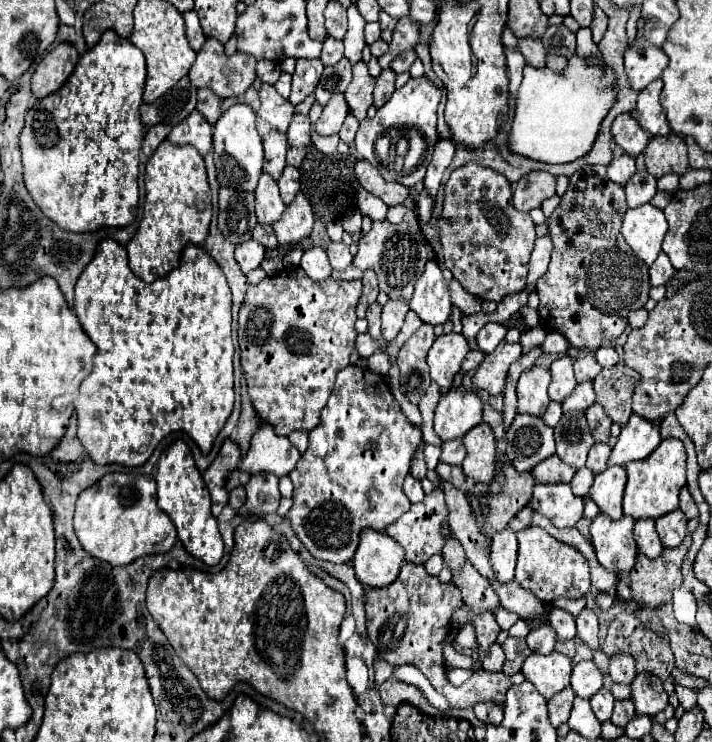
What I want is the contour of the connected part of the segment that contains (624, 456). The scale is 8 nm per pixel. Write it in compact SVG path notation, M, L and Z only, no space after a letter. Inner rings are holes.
M632 414L628 424L622 428L616 446L612 448L608 464L626 466L632 460L642 460L650 456L660 444L660 426L638 414Z

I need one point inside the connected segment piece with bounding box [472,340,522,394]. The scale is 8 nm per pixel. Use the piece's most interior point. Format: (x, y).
(491, 375)

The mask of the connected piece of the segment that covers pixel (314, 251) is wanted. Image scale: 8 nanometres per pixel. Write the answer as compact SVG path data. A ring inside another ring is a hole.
M308 248L302 256L300 268L306 272L308 278L312 278L314 282L322 282L330 276L332 268L330 268L330 260L326 256L326 252L322 248Z

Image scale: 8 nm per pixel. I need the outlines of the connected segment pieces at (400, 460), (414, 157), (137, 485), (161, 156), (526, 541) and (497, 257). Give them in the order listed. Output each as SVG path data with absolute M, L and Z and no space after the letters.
M346 366L338 372L320 422L308 436L308 450L288 474L294 484L294 504L288 512L288 520L300 542L314 558L338 564L348 562L356 552L358 536L364 528L384 530L412 506L402 490L402 482L410 474L412 456L422 442L422 432L400 410L400 404L394 400L384 376L368 372L368 368L362 366Z
M426 76L410 78L392 98L378 108L374 118L364 118L356 132L358 154L376 166L384 180L400 182L412 188L416 182L424 180L426 168L432 160L434 146L438 142L436 134L436 108L442 92Z
M106 474L80 492L74 514L74 530L82 548L112 566L124 566L144 554L164 554L176 542L172 520L156 504L156 480L134 474Z
M164 140L146 164L144 218L126 244L132 272L144 282L158 280L178 266L186 244L200 246L208 236L212 198L206 180L204 158L192 146L176 146Z
M528 526L518 532L518 564L516 564L516 582L538 596L544 604L552 604L558 598L582 598L590 590L590 568L586 558L572 546L556 542L538 526Z
M470 162L464 168L456 168L452 172L444 196L444 212L438 222L440 242L444 248L444 266L470 294L482 300L500 302L508 294L520 294L526 288L528 260L534 250L536 232L530 214L524 214L512 206L512 190L508 180L490 168Z

